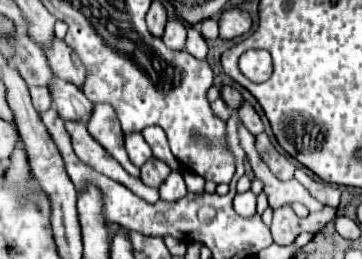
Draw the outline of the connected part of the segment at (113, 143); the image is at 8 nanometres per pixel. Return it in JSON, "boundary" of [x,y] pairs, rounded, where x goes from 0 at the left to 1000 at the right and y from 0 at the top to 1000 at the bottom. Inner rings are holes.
{"boundary":[[[298,398],[260,405],[260,429],[243,459],[243,506],[365,683],[387,683],[387,653],[376,637],[365,637],[365,622],[348,598],[343,514],[320,459],[320,429],[309,429],[309,413],[298,413]]]}

